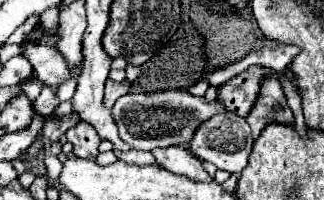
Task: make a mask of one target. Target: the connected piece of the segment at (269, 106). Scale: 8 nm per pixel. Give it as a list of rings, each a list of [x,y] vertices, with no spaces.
[[[268,76],[262,80],[260,94],[258,94],[250,114],[246,116],[246,122],[250,124],[254,138],[260,136],[260,132],[264,130],[264,126],[268,122],[282,122],[282,124],[294,122],[292,110],[286,104],[286,96],[284,96],[282,86],[276,76],[272,76],[272,78]]]

